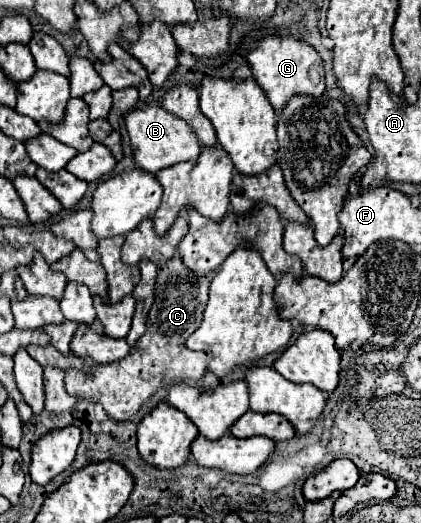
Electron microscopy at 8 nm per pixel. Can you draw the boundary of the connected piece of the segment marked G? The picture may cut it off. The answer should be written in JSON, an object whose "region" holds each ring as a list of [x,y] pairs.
{"region":[[[268,35],[268,37],[260,39],[258,47],[248,53],[248,61],[252,65],[252,75],[254,75],[256,83],[260,83],[260,87],[268,95],[276,113],[284,107],[284,103],[286,103],[286,99],[290,99],[290,95],[296,95],[296,93],[322,95],[324,93],[324,87],[326,87],[324,65],[322,65],[318,51],[312,45],[298,41],[290,35],[286,35],[286,37]]]}

